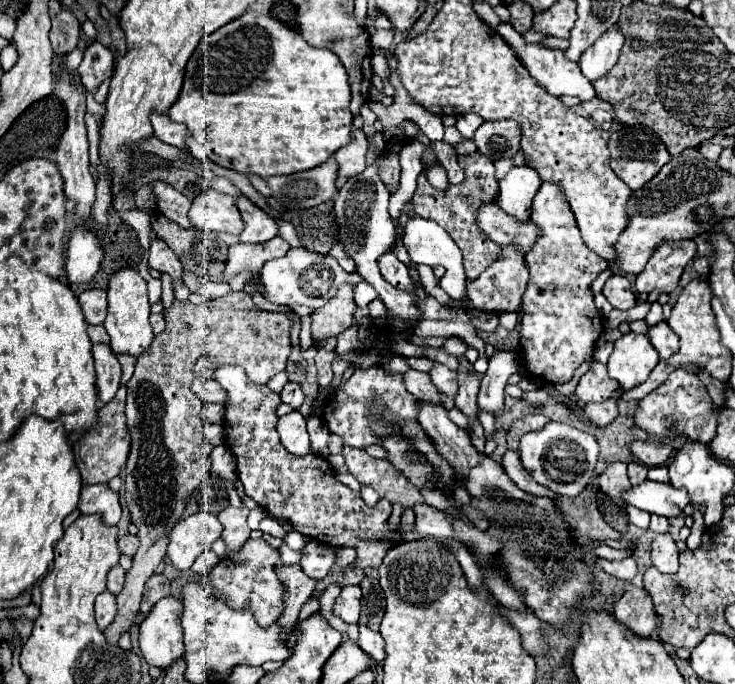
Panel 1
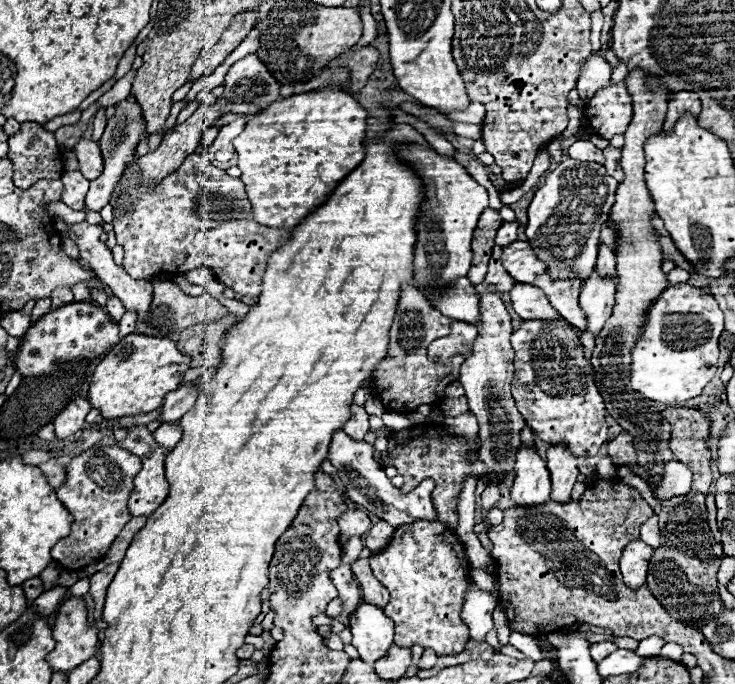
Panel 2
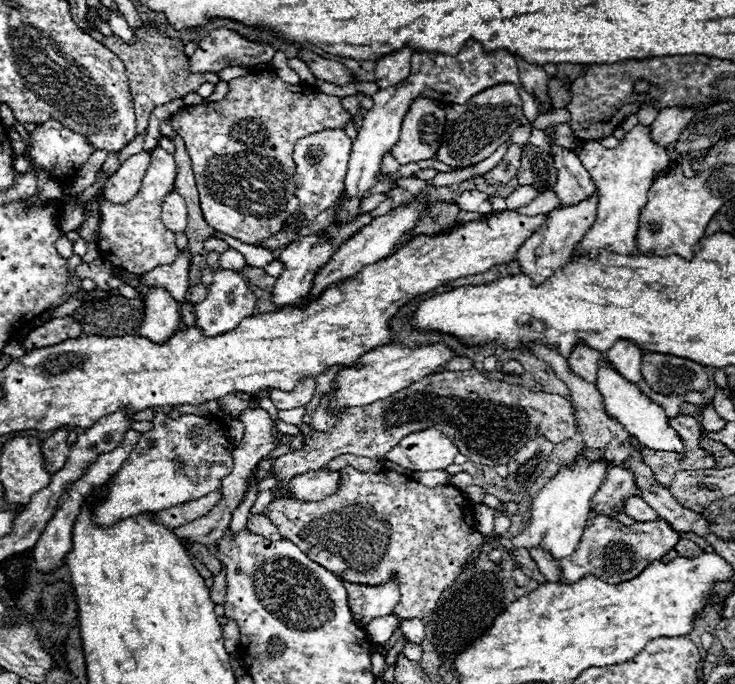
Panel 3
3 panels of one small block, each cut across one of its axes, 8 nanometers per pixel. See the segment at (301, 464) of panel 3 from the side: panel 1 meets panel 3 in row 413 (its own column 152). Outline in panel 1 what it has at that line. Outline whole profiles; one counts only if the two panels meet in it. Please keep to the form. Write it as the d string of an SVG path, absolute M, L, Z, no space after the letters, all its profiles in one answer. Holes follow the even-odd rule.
M244 290L230 292L210 306L174 300L172 308L168 312L164 310L164 318L166 330L154 336L150 350L136 362L134 376L126 384L126 424L132 446L126 462L124 488L132 524L138 526L140 548L132 558L134 566L126 572L126 590L118 594L118 622L114 622L110 630L104 630L106 638L114 644L118 636L132 626L134 614L140 608L144 584L166 556L168 534L182 518L190 494L210 474L208 460L212 446L204 440L204 422L200 418L204 404L192 390L196 360L206 356L212 370L222 364L244 366L252 382L266 384L274 374L286 368L286 360L292 352L292 320L286 314L258 310L252 296Z

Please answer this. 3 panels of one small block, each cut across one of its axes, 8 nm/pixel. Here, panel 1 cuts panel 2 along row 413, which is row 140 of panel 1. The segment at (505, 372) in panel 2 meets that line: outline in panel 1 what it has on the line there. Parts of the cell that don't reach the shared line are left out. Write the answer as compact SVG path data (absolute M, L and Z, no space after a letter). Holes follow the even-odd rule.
M496 120L484 122L474 132L474 144L480 154L490 160L512 158L520 150L520 126L514 120Z

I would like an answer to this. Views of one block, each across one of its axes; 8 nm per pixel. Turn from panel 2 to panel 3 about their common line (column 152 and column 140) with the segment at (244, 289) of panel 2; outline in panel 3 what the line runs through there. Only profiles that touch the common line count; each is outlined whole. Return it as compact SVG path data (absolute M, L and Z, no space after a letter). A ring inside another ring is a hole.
M160 146L152 148L152 162L142 178L142 186L126 204L112 204L104 196L100 198L100 230L98 230L98 250L100 256L114 266L120 266L132 274L146 274L162 264L172 264L178 256L174 244L174 234L162 224L162 200L174 192L176 164L174 154L168 154Z

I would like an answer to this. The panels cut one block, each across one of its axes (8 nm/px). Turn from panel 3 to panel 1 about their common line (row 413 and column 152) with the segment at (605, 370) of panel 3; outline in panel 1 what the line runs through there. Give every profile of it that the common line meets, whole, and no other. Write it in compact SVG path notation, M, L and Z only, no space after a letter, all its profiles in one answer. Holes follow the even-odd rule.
M164 596L148 612L146 620L140 626L140 650L142 650L142 656L148 664L158 666L158 668L166 668L170 662L174 662L178 656L184 654L182 626L180 626L182 612L184 612L182 600L176 596Z

